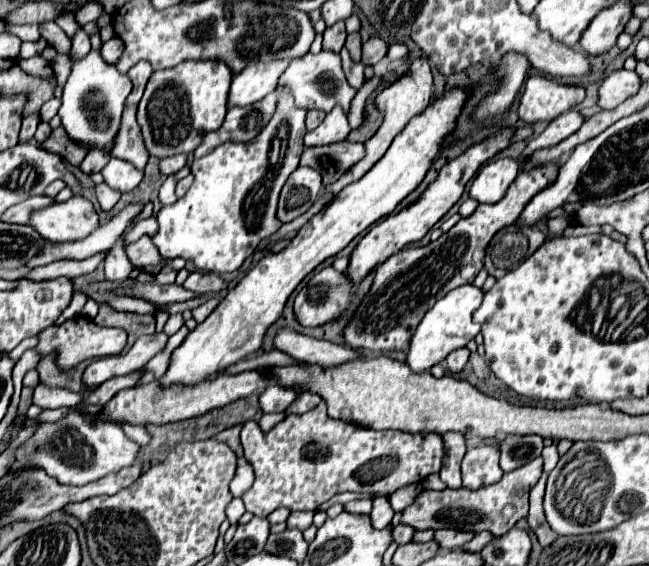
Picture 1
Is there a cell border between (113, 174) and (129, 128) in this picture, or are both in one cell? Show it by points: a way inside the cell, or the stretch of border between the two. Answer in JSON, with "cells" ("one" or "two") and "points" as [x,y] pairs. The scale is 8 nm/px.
{"cells":"two","points":[[111,156],[129,161],[130,163],[132,163],[132,165],[134,165],[134,167],[136,167],[136,169],[143,171]]}

